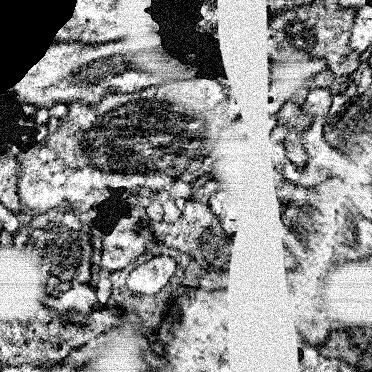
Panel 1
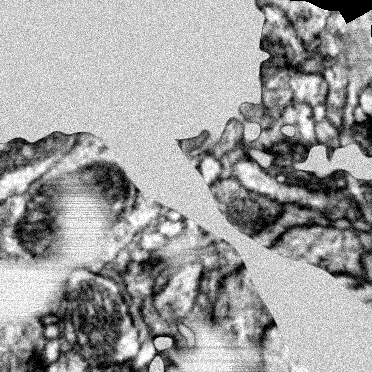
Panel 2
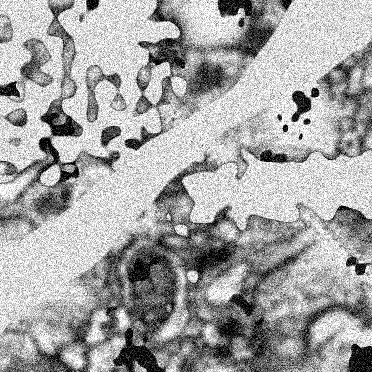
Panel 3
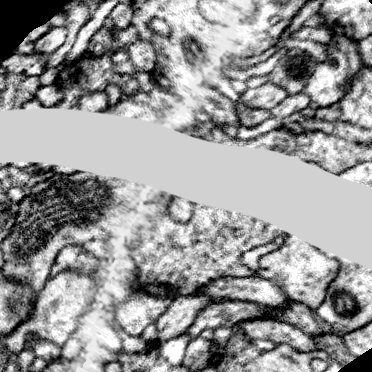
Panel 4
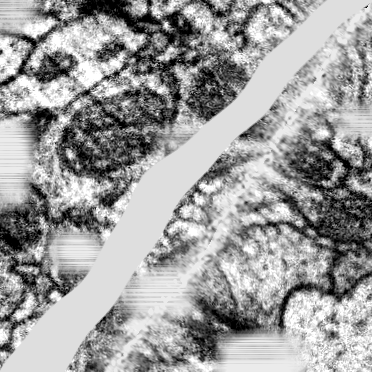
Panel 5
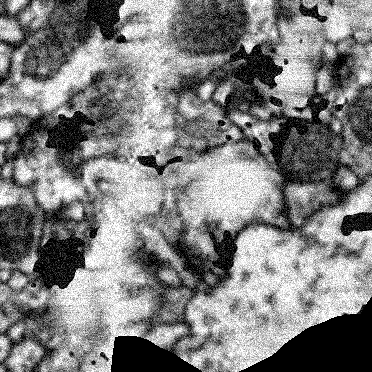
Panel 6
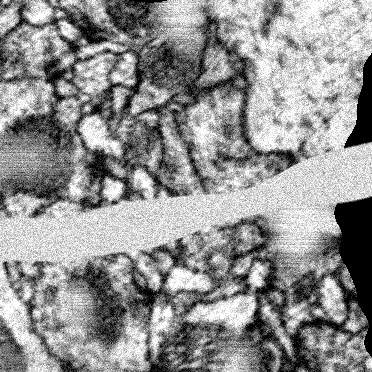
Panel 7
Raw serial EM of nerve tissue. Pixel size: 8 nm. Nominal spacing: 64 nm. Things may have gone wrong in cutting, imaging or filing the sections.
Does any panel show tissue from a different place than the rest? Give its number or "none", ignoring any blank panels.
4

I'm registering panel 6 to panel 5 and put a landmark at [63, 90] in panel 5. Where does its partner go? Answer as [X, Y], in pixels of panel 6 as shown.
[52, 99]

